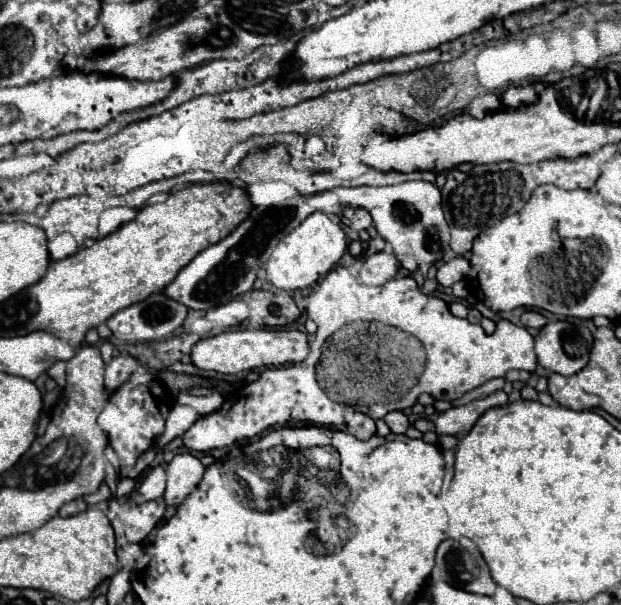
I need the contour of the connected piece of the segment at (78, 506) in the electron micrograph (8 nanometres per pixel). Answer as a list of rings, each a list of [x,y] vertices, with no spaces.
[[[78,498],[78,500],[72,500],[72,502],[64,504],[64,506],[58,510],[58,514],[60,514],[62,518],[68,518],[68,516],[76,516],[76,514],[80,514],[84,508],[86,508],[86,504]]]

